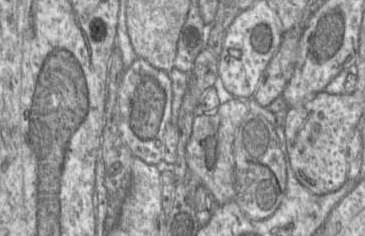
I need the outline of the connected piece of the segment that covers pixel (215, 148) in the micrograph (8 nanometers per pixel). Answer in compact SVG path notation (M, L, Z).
M233 98L220 104L212 113L198 113L193 121L192 134L186 148L189 176L197 177L219 205L235 200L236 197L234 141L239 126L249 112L244 101Z

